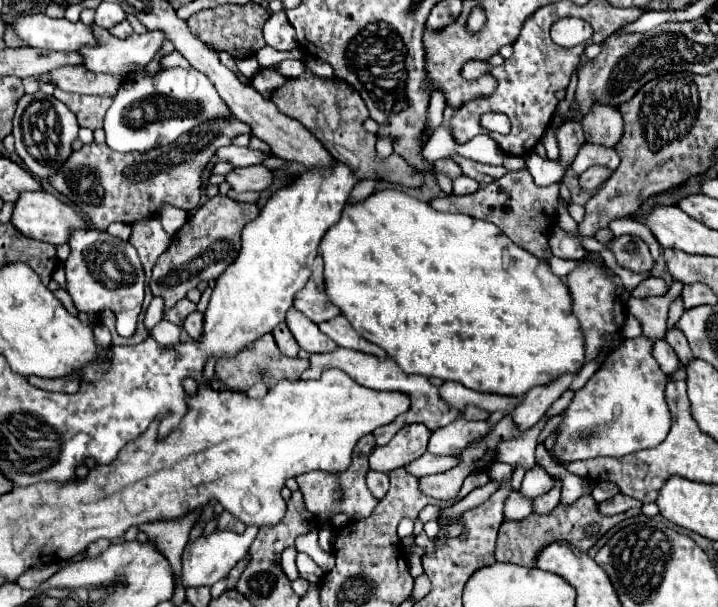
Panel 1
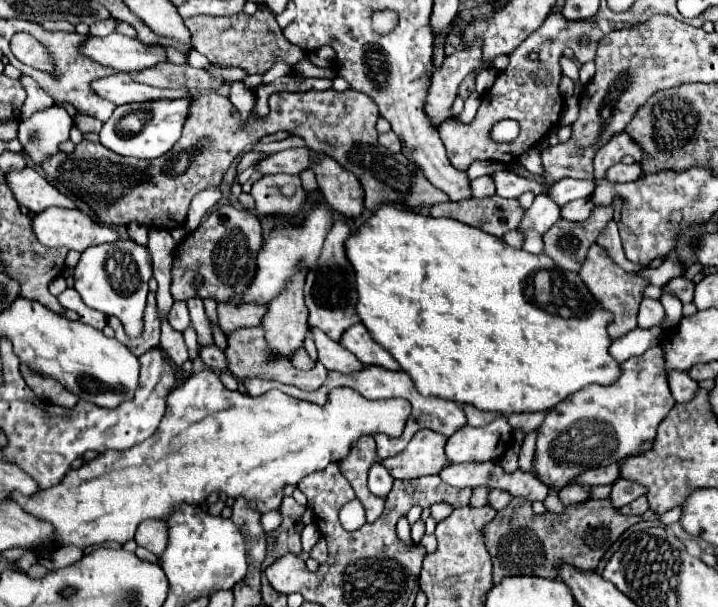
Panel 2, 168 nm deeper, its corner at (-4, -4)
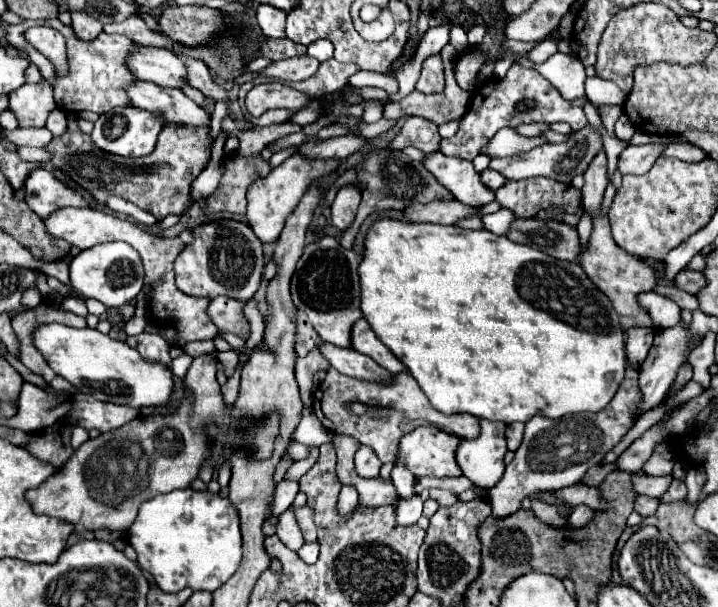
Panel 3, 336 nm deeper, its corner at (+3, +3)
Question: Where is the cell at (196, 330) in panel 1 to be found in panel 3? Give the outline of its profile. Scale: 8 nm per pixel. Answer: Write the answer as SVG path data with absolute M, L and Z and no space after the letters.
M216 351L216 361L226 369L226 371L234 371L236 363L238 363L238 353L234 351Z

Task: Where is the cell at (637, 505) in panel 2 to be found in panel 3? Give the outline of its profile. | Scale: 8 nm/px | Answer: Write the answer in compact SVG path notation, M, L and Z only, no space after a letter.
M638 495L636 501L634 501L634 511L640 513L642 517L648 517L658 509L658 505L660 505L658 499L652 499L652 497L646 497L646 495Z

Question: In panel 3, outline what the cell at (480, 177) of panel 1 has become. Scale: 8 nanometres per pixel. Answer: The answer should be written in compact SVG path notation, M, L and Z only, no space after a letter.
M530 177L530 179L522 179L522 181L506 181L506 185L502 185L502 189L496 189L496 201L506 207L512 209L518 217L534 217L534 219L556 219L568 225L576 225L578 219L582 217L582 193L580 189L560 183L560 181L552 181L546 177Z

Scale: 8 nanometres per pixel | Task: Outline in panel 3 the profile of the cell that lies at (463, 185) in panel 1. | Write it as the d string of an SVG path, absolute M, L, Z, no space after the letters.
M484 169L482 173L480 173L480 179L482 179L482 183L488 187L488 189L492 189L492 191L496 191L500 185L504 185L504 181L506 181L506 177L502 177L500 173L494 173L494 169Z

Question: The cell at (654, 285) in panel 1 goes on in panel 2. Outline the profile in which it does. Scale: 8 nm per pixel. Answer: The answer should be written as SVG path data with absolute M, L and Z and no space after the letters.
M679 276L679 278L673 278L665 288L665 292L673 292L679 296L681 302L691 302L693 300L693 290L695 290L695 282L685 278L685 276Z

